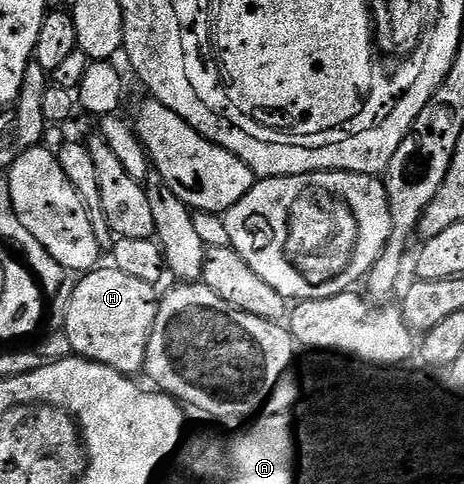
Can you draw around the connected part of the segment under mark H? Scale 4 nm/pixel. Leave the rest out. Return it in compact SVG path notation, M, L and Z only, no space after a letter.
M99 265L79 279L66 303L64 330L71 352L79 359L108 365L124 376L137 376L146 365L148 337L158 312L160 295L155 284L128 277L112 265Z

